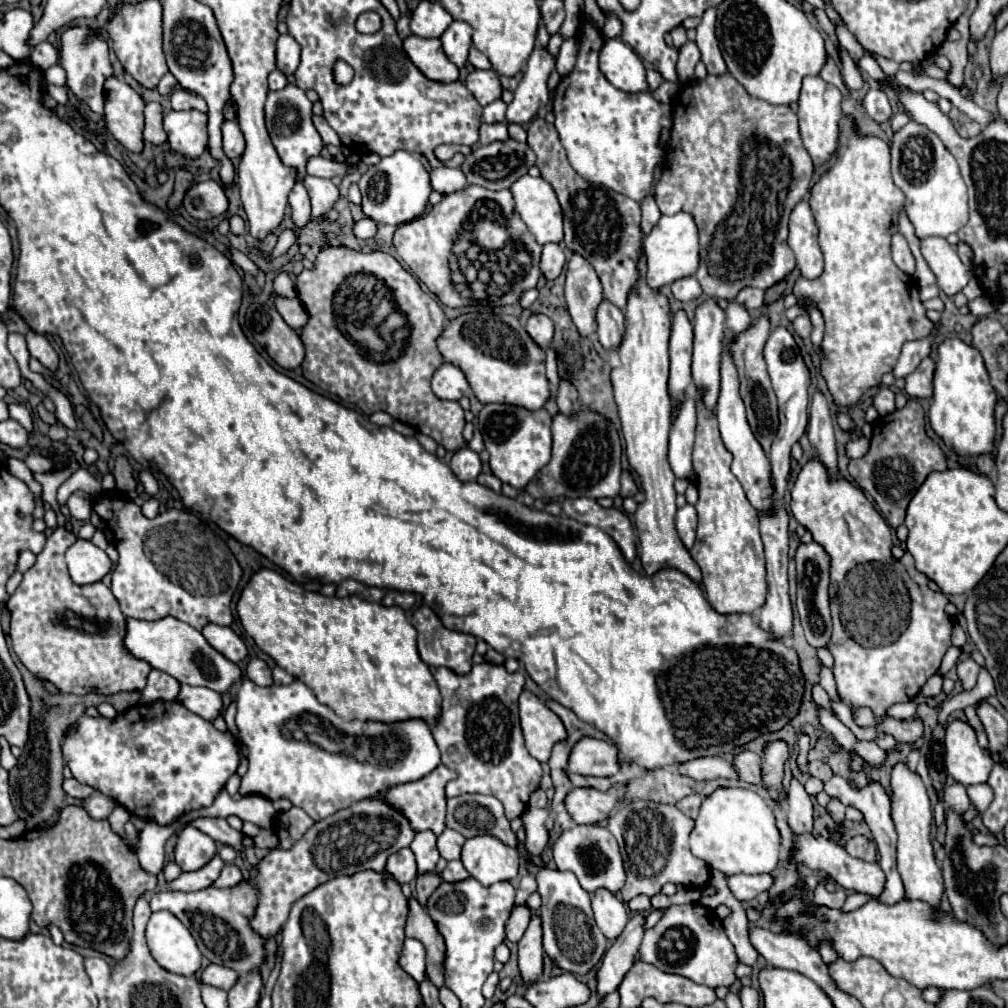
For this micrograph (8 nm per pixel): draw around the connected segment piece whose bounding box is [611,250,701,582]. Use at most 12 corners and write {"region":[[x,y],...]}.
{"region":[[645,254],[611,370],[645,502],[637,551],[651,576],[701,570],[675,530],[667,296]]}

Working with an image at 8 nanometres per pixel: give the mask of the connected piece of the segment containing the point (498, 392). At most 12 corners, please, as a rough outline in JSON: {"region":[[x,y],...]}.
{"region":[[461,314],[437,346],[481,404],[541,410],[545,350],[515,316]]}

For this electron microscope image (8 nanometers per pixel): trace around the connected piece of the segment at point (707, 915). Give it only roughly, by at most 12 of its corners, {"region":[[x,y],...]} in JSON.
{"region":[[667,908],[641,960],[697,984],[731,986],[739,964],[717,914]]}

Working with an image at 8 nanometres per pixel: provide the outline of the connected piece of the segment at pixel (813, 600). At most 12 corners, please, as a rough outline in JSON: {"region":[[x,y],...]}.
{"region":[[799,544],[797,610],[813,648],[831,640],[829,564]]}

